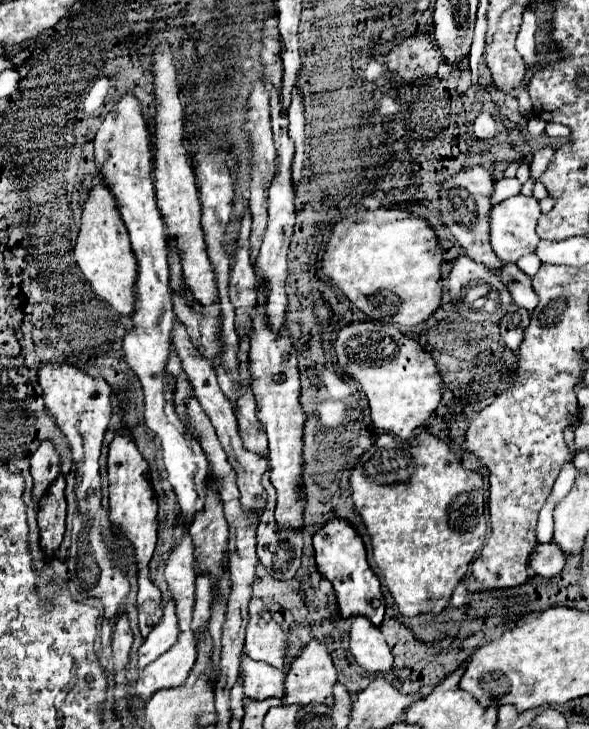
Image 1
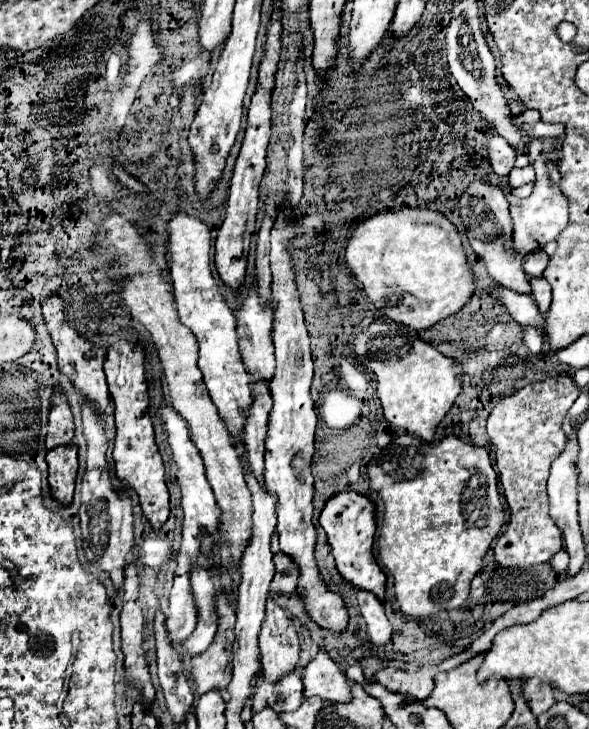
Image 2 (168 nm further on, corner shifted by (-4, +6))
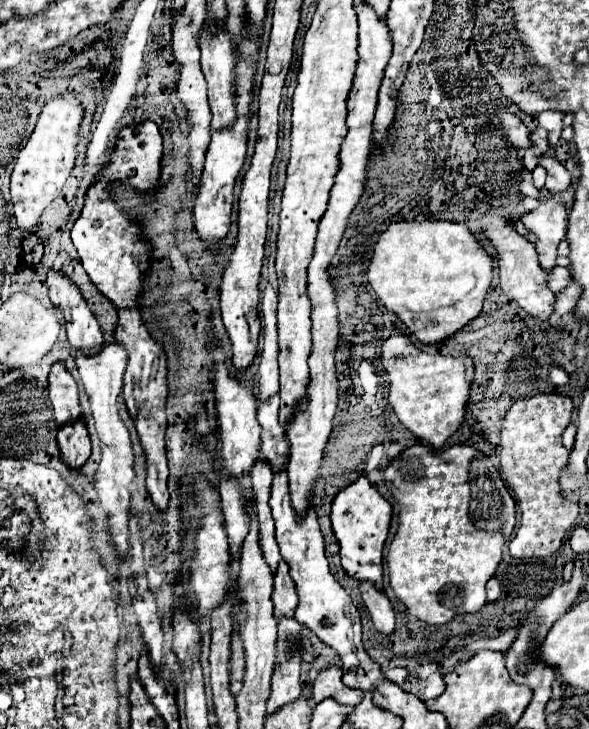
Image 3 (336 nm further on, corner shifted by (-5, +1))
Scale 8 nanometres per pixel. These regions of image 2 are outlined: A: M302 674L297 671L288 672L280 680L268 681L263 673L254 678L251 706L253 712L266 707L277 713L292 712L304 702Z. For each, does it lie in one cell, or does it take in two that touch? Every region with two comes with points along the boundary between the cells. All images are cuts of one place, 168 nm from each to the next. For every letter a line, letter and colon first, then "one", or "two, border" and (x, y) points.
A: one

